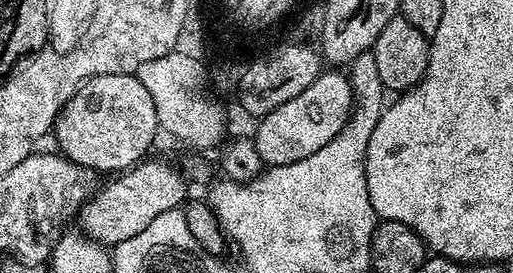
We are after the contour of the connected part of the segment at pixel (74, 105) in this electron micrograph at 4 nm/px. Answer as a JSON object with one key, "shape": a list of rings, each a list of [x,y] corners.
{"shape":[[[125,73],[124,75],[96,75],[95,77],[87,77],[81,82],[79,89],[75,88],[70,94],[70,98],[66,100],[65,107],[59,111],[58,118],[54,121],[52,137],[58,140],[57,148],[63,157],[68,158],[72,163],[82,165],[85,169],[93,169],[97,174],[110,173],[106,175],[117,175],[125,170],[133,169],[139,161],[147,156],[146,153],[150,149],[150,144],[154,141],[154,136],[159,136],[160,126],[156,119],[156,106],[152,104],[152,95],[148,95],[148,90],[144,88],[144,83],[140,83],[140,79],[133,73]]]}

